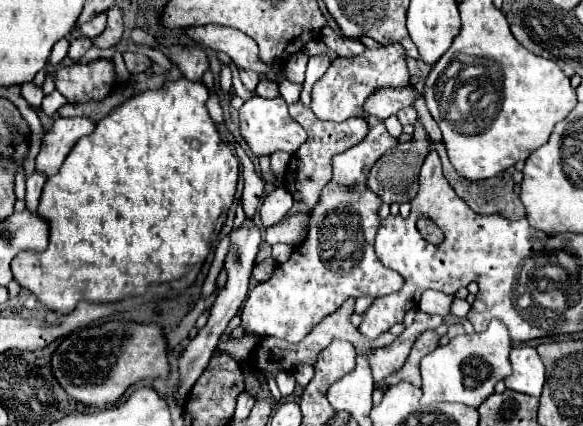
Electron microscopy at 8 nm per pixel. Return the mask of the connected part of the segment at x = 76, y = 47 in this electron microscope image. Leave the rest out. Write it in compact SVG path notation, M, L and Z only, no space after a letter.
M76 38L76 40L72 40L72 44L70 44L68 56L70 56L74 62L78 62L90 48L92 48L92 40L90 40L90 38Z

